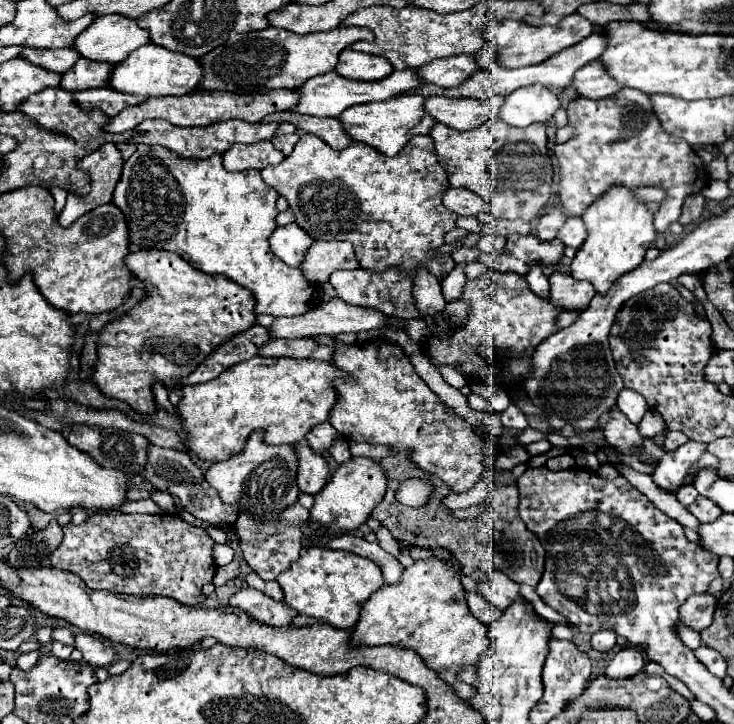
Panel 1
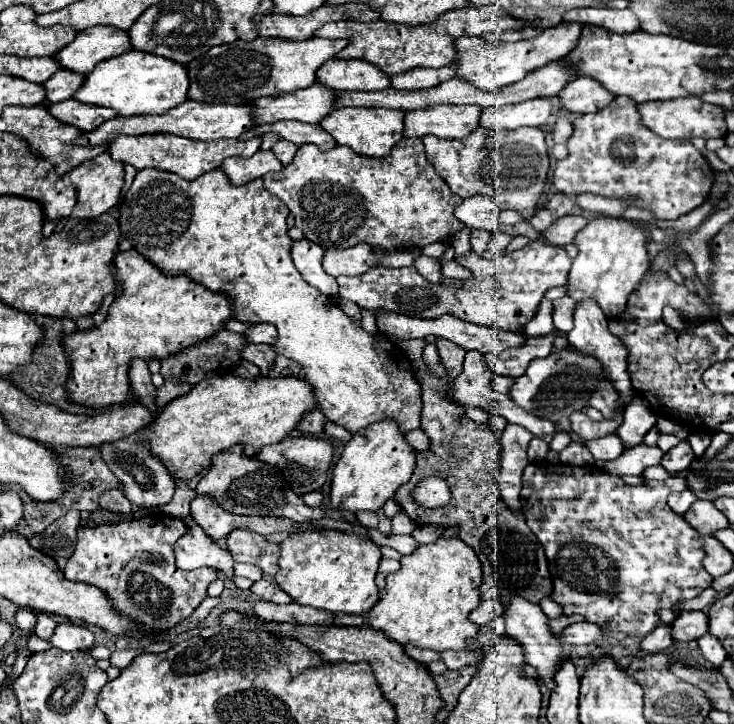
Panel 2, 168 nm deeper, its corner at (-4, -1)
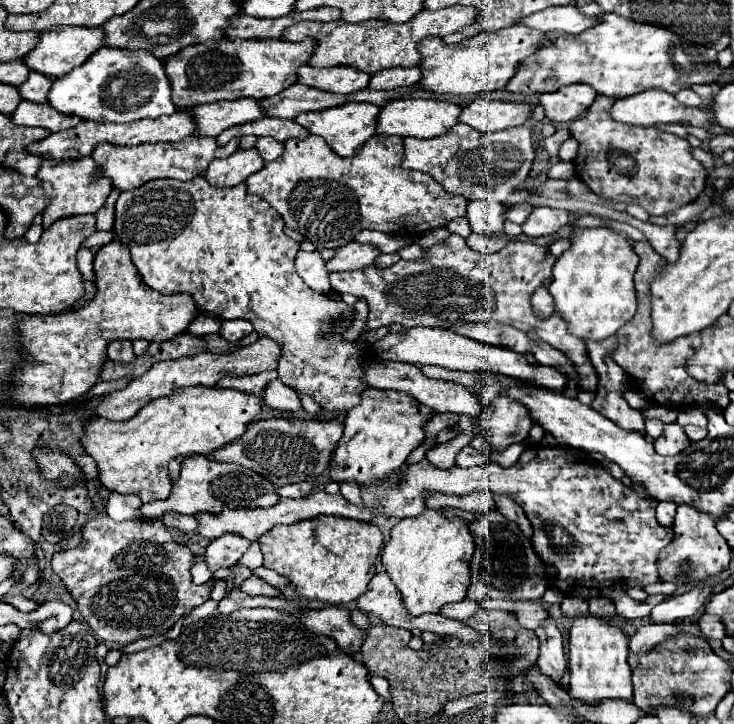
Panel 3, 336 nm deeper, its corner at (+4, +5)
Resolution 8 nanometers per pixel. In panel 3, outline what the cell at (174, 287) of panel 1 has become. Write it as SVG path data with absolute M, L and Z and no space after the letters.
M112 241L94 257L96 293L80 309L68 309L58 315L26 315L18 325L22 337L22 361L12 381L4 385L4 395L18 405L64 405L82 399L100 379L106 347L116 339L168 341L186 331L196 317L196 305L188 295L160 295L152 291L130 261L128 249Z

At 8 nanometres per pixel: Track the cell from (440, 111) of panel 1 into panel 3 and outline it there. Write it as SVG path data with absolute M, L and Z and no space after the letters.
M398 97L380 107L380 115L376 119L376 135L398 135L398 137L416 137L416 139L432 139L444 135L452 125L458 123L460 107L448 101L434 99L416 99L416 97Z

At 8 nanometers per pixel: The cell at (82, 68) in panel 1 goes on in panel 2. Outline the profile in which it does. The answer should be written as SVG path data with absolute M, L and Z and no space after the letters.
M62 69L56 77L50 77L44 83L46 99L50 103L56 103L56 101L64 101L64 99L74 97L74 93L82 87L84 77L86 75L82 75L82 73L76 73L76 71L70 71L70 69Z

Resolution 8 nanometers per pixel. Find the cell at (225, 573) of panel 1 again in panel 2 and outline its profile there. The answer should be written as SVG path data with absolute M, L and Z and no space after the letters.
M236 563L234 565L234 575L242 575L242 577L248 577L252 581L258 581L262 577L260 569L256 569L254 565L248 565L248 563Z

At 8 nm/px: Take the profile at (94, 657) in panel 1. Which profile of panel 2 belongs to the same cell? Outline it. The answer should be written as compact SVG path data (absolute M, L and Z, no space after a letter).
M58 623L50 643L62 651L88 651L94 647L94 635L84 625L72 623Z

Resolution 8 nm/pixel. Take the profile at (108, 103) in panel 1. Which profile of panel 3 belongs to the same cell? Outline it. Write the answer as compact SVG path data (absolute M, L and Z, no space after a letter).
M22 101L16 107L16 111L10 115L10 119L14 125L42 127L52 133L76 127L80 123L80 119L68 119L68 115L60 115L58 111L52 111L48 103L32 103L32 101Z

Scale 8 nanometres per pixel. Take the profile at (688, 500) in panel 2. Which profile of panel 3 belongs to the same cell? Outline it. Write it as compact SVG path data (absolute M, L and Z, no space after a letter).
M658 503L656 505L656 515L662 527L672 527L674 523L674 515L676 515L676 507L672 507L672 503Z

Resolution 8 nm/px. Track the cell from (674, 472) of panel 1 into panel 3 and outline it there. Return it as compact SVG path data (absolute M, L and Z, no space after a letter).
M670 423L664 427L664 433L654 441L654 447L660 455L678 455L680 451L684 451L688 447L690 439L684 433L684 427L678 423Z

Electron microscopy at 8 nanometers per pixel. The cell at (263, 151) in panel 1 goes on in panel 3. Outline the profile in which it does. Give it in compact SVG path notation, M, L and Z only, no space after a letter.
M238 149L226 159L214 159L208 171L204 173L204 177L212 187L234 187L262 167L264 161L256 149L248 149L248 151Z

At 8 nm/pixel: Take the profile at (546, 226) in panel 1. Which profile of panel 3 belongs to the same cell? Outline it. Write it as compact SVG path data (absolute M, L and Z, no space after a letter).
M524 201L524 203L516 203L516 205L510 205L506 209L506 219L512 221L512 223L518 223L522 225L522 221L526 219L526 215L530 213L530 203Z

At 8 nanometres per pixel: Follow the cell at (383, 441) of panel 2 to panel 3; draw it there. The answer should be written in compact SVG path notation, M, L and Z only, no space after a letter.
M364 391L360 403L346 415L344 435L330 459L330 479L336 483L354 479L364 487L388 481L426 437L424 425L428 417L420 413L414 401L416 399L404 391Z

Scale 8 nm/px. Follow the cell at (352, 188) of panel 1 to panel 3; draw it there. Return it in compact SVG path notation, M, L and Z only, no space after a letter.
M316 135L284 141L284 153L246 179L250 195L268 201L284 219L286 227L302 233L318 249L336 249L364 229L418 239L424 233L446 227L450 219L466 215L468 201L448 195L440 183L422 171L402 169L404 139L370 137L356 155L338 157Z

